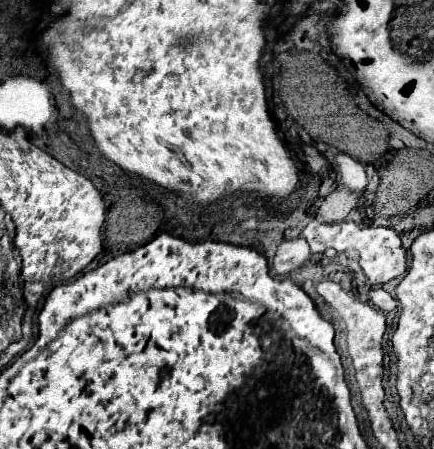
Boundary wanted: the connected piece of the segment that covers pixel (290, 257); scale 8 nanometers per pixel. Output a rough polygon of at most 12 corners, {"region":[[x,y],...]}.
{"region":[[304,238],[282,242],[272,270],[286,278],[300,270],[310,248]]}

